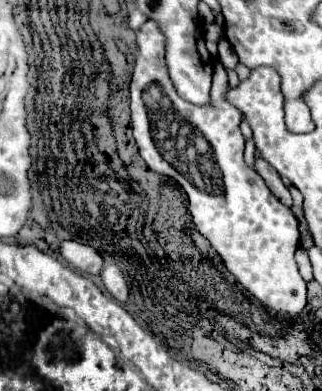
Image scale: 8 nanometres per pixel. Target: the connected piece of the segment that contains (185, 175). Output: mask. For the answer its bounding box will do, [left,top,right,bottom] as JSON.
[130,21,306,315]

